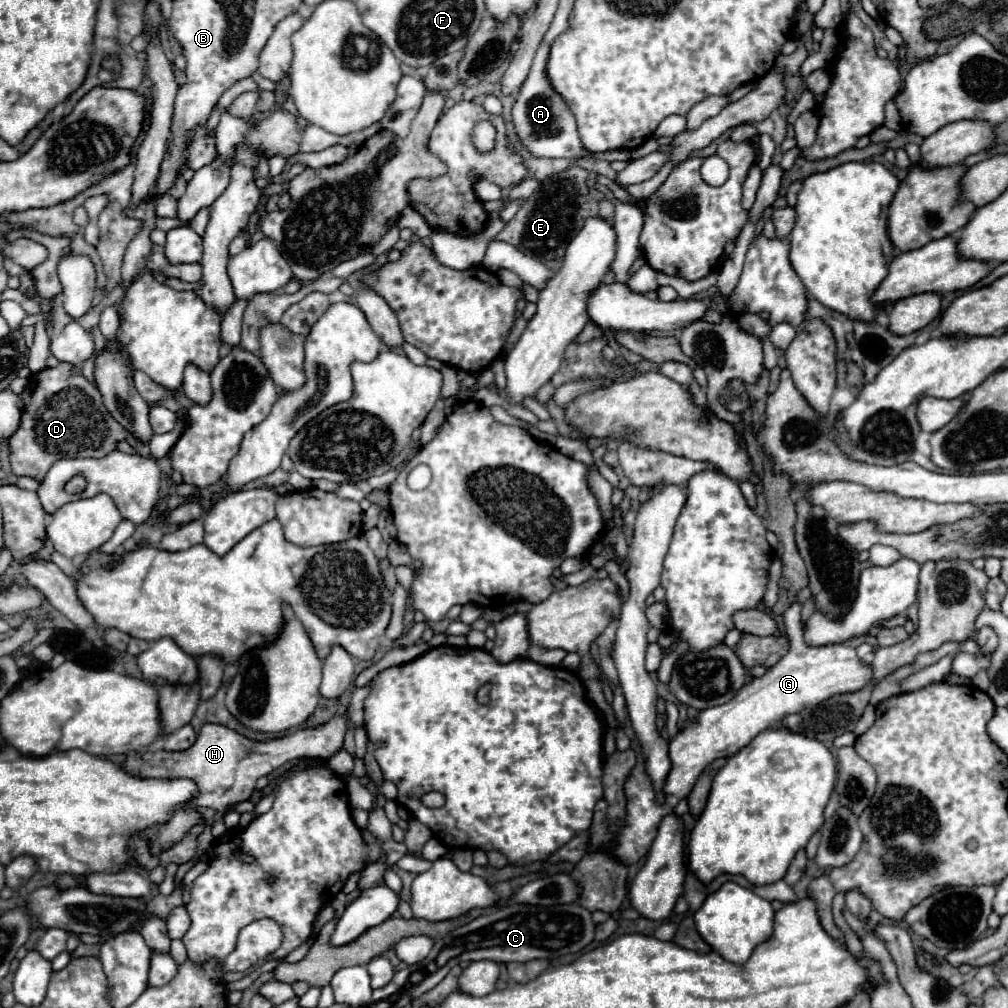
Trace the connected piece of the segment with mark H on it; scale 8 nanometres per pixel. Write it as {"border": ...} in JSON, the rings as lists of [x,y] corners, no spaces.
{"border":[[[333,718],[317,730],[297,730],[291,736],[275,738],[271,742],[251,742],[245,736],[229,730],[221,724],[203,724],[197,734],[197,740],[191,748],[181,752],[133,752],[125,760],[125,770],[133,776],[141,778],[191,778],[197,782],[201,796],[193,800],[197,808],[211,808],[217,814],[225,814],[231,806],[249,800],[255,782],[261,776],[269,776],[273,770],[283,766],[285,762],[297,758],[329,758],[343,748],[343,736],[347,732],[345,718]]]}

